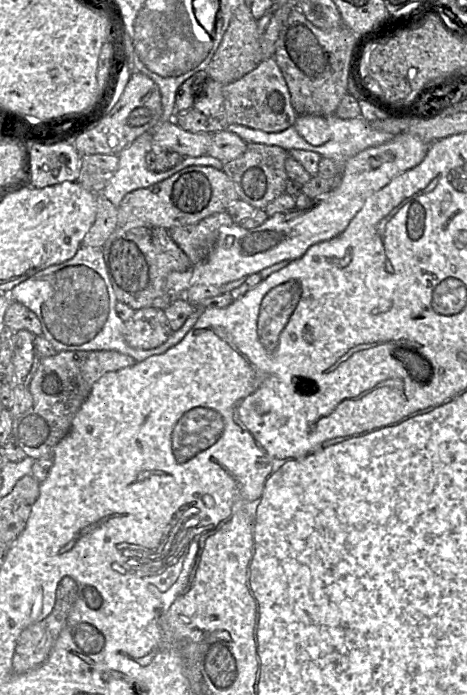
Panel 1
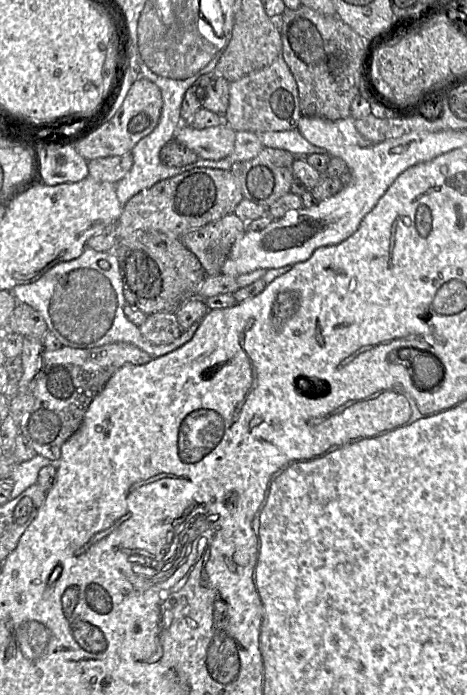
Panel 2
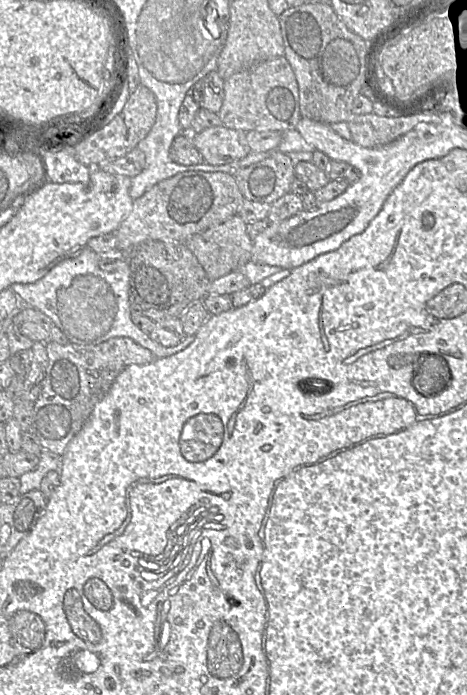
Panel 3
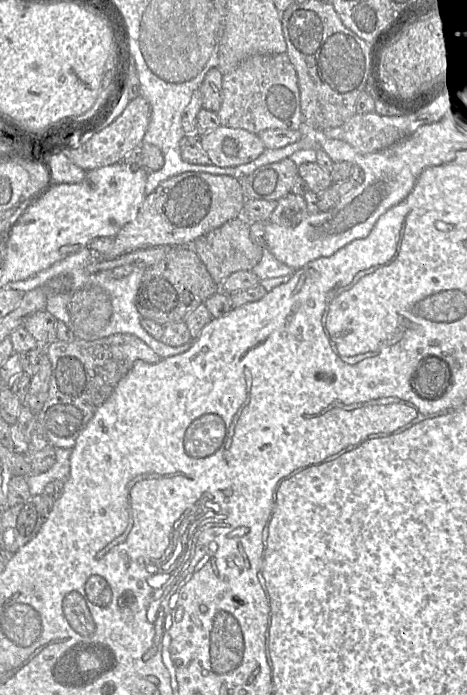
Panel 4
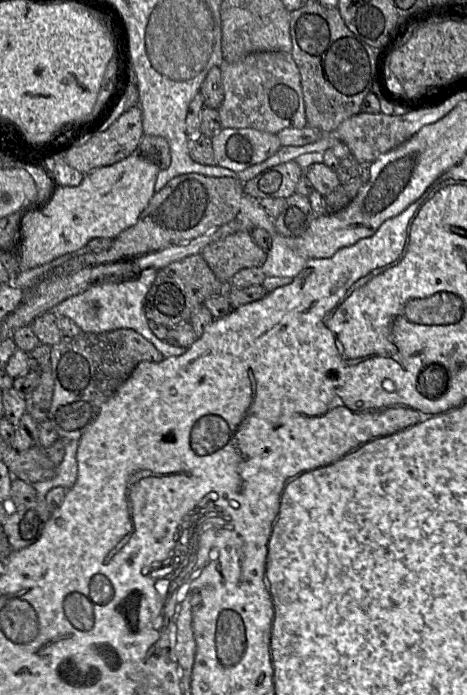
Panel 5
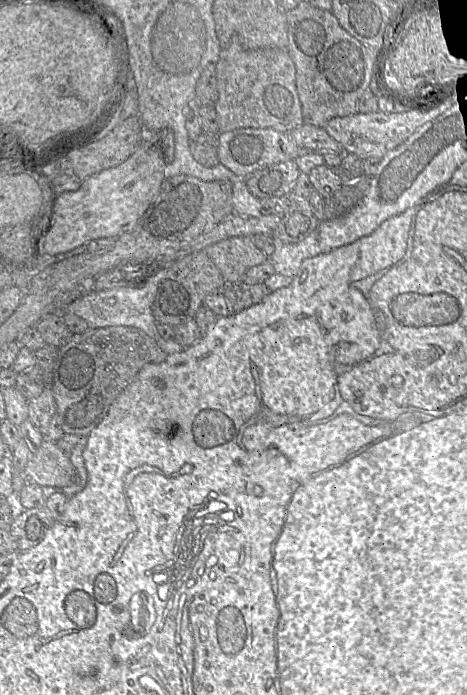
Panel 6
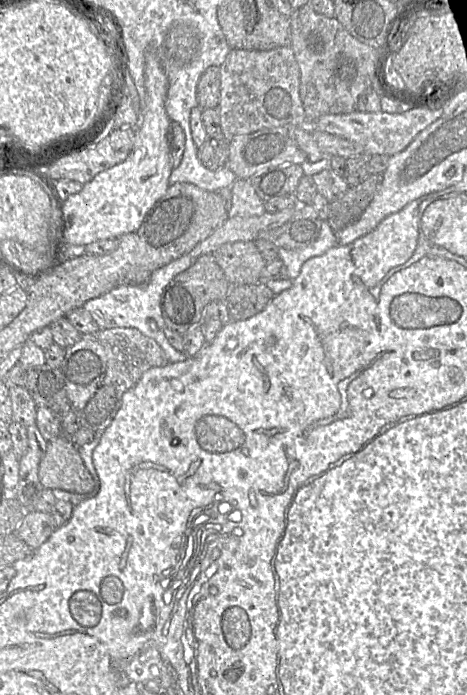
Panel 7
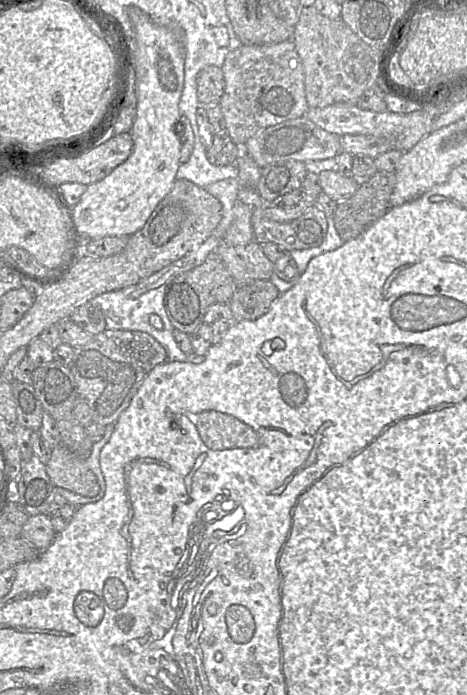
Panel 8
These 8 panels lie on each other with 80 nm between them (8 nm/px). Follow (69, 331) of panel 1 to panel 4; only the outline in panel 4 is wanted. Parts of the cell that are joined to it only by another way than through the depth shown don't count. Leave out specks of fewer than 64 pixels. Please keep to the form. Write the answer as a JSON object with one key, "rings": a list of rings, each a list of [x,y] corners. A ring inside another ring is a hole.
{"rings":[[[88,247],[65,257],[45,270],[20,281],[9,283],[4,288],[26,293],[42,286],[56,277],[68,277],[69,289],[50,297],[45,311],[58,321],[64,322],[74,334],[74,339],[95,341],[114,334],[131,334],[147,344],[161,359],[181,354],[192,346],[192,341],[173,347],[153,338],[141,326],[142,316],[136,307],[136,296],[144,271],[150,266],[125,266],[115,270],[87,271],[87,266],[95,260],[95,253]]]}

